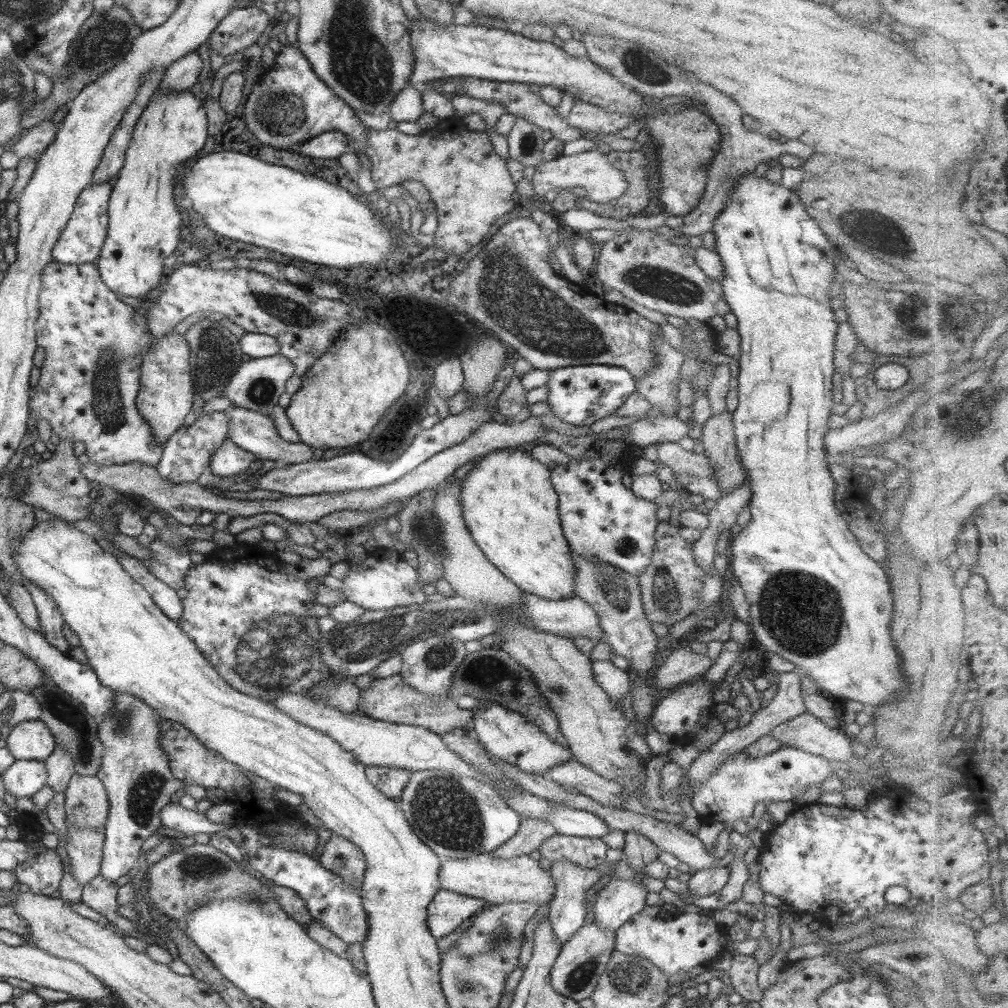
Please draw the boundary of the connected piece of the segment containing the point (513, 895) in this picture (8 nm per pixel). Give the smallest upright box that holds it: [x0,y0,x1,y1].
[438,852,554,906]

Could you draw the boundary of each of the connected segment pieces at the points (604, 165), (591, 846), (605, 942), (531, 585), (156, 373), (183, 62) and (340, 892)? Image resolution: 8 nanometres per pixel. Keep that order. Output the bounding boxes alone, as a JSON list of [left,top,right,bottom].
[[531,151,628,203],[539,833,608,869],[551,921,614,1002],[461,447,575,600],[136,332,195,443],[158,47,203,93],[246,845,368,945]]

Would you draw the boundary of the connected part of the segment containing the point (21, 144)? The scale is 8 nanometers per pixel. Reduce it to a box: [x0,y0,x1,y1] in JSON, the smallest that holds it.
[11,118,61,161]

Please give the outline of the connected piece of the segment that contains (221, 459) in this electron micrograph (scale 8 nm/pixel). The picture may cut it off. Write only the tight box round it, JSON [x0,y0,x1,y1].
[210,439,264,478]

